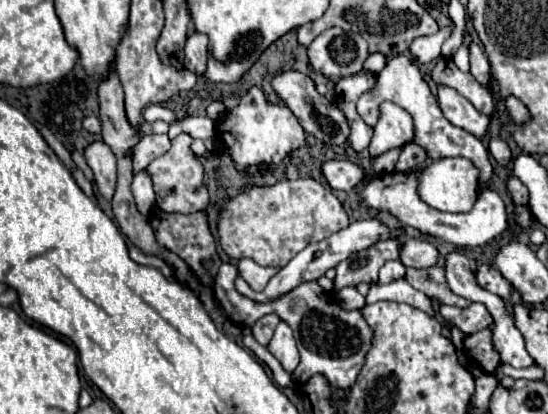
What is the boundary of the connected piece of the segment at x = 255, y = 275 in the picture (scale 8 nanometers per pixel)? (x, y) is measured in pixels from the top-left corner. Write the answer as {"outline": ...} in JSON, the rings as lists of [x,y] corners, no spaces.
{"outline":[[[251,259],[239,261],[239,275],[249,283],[249,287],[253,291],[265,289],[265,285],[267,285],[269,277],[273,277],[273,273],[277,273],[277,267],[261,267]]]}

